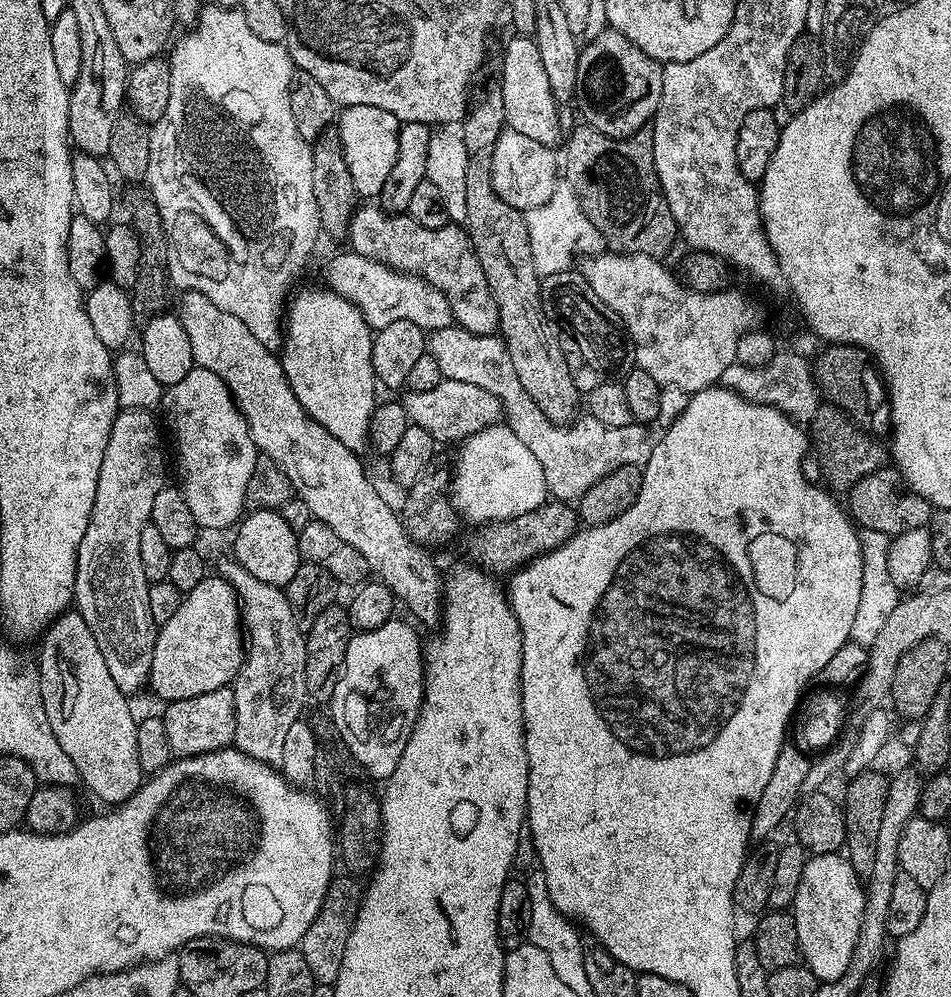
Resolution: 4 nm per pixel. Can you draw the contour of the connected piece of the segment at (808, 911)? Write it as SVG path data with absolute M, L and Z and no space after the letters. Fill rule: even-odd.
M818 852L804 861L802 882L792 899L790 909L794 926L798 930L798 946L804 967L812 971L817 981L840 978L846 966L850 966L850 954L854 954L854 942L858 942L858 926L862 926L862 906L864 905L864 884L862 877L854 874L847 855L840 852Z

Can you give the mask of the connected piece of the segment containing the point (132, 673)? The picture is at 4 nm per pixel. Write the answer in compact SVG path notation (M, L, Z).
M124 408L117 412L114 418L114 426L110 430L110 442L106 442L106 454L102 458L102 470L98 474L98 490L94 494L94 510L90 514L90 522L86 526L86 534L82 534L82 542L78 546L78 558L76 559L76 581L74 582L74 608L75 611L86 618L86 626L90 626L90 634L94 634L94 642L98 642L98 650L102 650L102 658L106 658L106 670L110 670L110 678L114 678L114 686L126 694L133 694L140 687L148 684L148 675L152 665L152 655L156 645L158 625L150 612L150 594L148 593L150 581L146 578L142 566L142 554L138 550L138 538L142 535L142 526L146 526L152 519L154 510L154 497L158 490L166 487L164 480L164 448L160 445L160 428L156 420L151 416L148 408Z

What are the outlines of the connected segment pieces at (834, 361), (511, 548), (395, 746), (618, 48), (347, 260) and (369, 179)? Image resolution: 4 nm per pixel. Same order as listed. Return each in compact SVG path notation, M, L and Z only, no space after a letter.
M828 344L825 352L814 360L816 386L827 403L836 405L857 421L865 422L886 408L886 385L876 361L865 348L853 344Z
M545 502L526 514L518 514L509 520L493 520L479 525L464 540L464 548L472 552L477 565L493 573L514 570L536 556L553 552L578 531L578 512L568 502Z
M393 618L376 630L353 635L350 646L346 646L346 662L330 701L330 721L335 735L338 738L340 735L339 743L348 748L360 768L364 767L379 782L387 781L388 776L394 774L394 766L398 766L398 758L402 758L402 750L406 750L406 742L414 730L416 719L420 717L420 704L424 700L422 639L411 628L413 625L407 619L404 620Z
M609 26L597 36L591 37L581 47L580 57L578 58L578 76L576 82L576 95L574 104L580 107L583 123L590 125L594 130L598 130L607 136L622 138L632 136L635 132L641 131L655 117L660 99L662 98L662 74L664 69L661 61L650 58L626 34L616 31Z
M351 250L340 252L328 264L327 287L360 309L362 318L374 330L390 326L390 322L409 320L431 334L453 327L450 302L434 286L422 278L394 270L382 262L374 262Z
M350 106L339 109L334 131L340 135L342 154L346 158L346 167L350 170L357 197L379 197L382 185L394 166L394 158L398 156L401 123L398 118L394 118L394 114L390 114L390 110L378 110L378 106Z

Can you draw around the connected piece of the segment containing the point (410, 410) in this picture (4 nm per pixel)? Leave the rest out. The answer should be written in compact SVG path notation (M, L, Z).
M442 379L438 386L434 386L434 390L408 392L405 397L402 403L409 421L422 426L422 430L433 436L440 446L463 442L483 428L497 423L502 416L498 398L494 398L490 390L482 390L482 386L473 386L470 382Z

